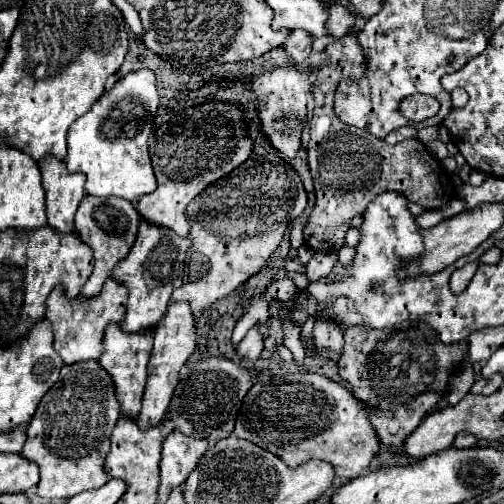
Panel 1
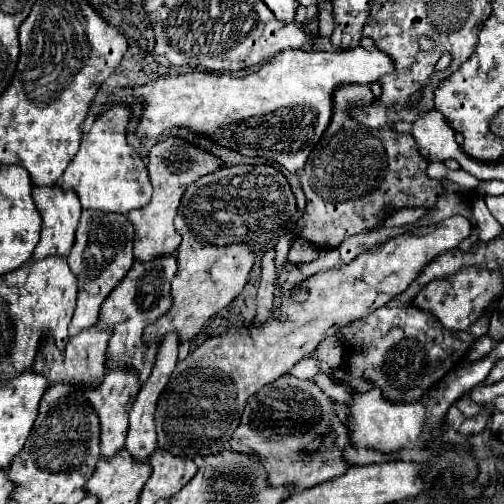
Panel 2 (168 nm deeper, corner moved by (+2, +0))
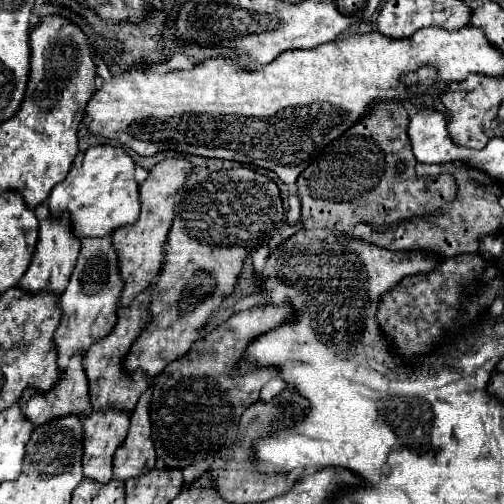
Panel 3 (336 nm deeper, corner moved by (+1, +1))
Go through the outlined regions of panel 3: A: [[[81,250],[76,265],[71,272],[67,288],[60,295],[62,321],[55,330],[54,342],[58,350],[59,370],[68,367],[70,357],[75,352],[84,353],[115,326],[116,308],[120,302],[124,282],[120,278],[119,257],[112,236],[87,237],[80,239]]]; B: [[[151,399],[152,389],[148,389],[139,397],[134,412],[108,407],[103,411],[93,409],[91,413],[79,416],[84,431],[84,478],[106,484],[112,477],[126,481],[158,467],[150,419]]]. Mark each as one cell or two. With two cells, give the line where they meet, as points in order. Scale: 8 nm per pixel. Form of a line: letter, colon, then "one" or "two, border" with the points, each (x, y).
A: one
B: two, border (129, 413), (127, 432), (122, 443), (114, 451), (113, 467), (111, 469), (112, 476)

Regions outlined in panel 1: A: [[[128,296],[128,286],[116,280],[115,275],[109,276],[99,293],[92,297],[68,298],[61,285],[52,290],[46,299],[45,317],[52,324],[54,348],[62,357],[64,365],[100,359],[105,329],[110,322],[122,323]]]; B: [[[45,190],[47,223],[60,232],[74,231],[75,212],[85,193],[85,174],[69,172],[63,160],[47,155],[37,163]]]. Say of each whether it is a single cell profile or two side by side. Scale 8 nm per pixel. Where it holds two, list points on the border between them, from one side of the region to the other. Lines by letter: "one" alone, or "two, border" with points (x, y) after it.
A: one
B: one

